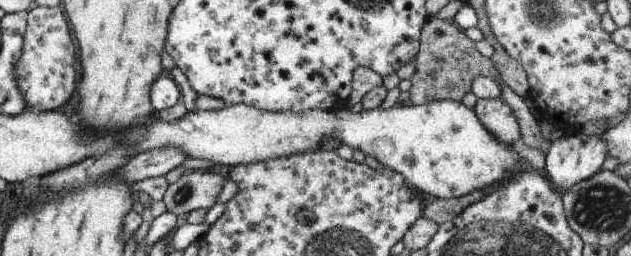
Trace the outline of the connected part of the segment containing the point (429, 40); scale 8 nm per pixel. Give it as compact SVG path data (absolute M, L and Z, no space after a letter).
M436 16L429 17L422 27L420 47L415 61L415 72L409 79L411 81L409 99L414 105L430 103L436 99L461 102L462 97L471 91L472 81L478 76L488 77L496 82L502 81L492 59L482 56L464 31Z

